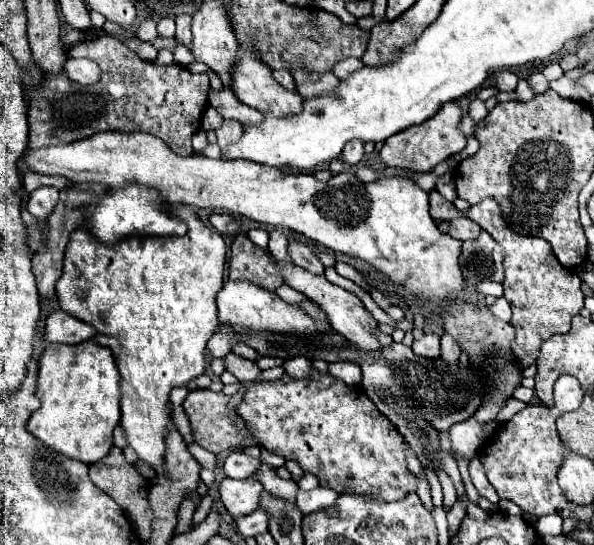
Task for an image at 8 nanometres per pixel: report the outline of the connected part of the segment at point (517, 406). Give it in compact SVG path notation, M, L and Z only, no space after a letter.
M509 399L507 403L505 403L505 407L499 411L499 415L497 415L497 421L501 421L501 423L507 423L517 411L521 411L521 409L525 409L527 407L527 403L523 403L523 401L519 401L519 399Z

